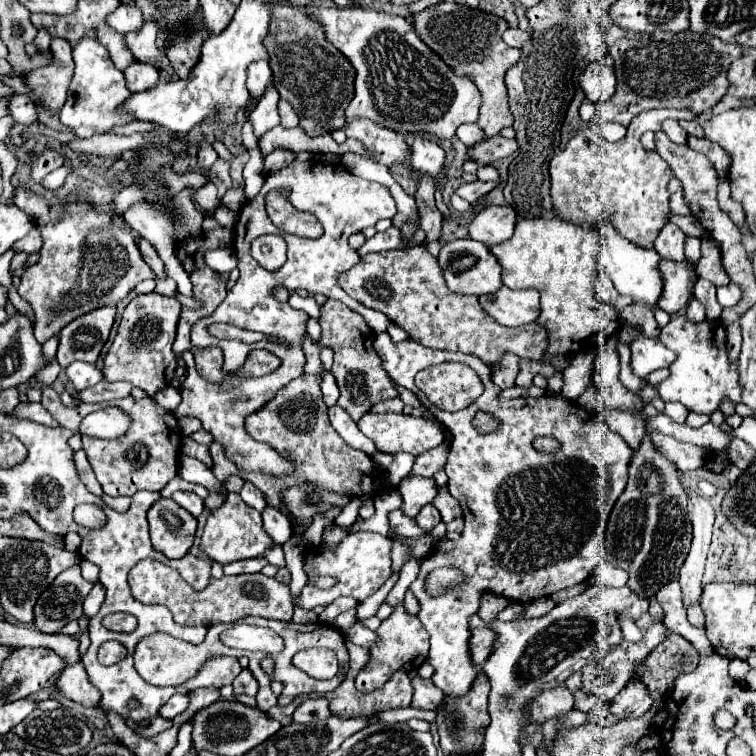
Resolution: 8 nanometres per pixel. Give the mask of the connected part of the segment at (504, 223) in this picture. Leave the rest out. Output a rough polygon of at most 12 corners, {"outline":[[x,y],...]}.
{"outline":[[487,206],[469,236],[495,246],[513,236],[515,210]]}

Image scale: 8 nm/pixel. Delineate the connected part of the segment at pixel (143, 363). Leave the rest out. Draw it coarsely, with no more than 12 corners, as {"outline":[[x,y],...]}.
{"outline":[[135,296],[103,360],[107,382],[171,384],[181,304]]}

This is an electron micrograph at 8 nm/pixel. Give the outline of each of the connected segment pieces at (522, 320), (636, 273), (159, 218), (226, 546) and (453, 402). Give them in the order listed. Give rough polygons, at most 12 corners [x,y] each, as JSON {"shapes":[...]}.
{"shapes":[[[511,290],[479,298],[497,324],[535,322],[537,290]],[[601,218],[599,266],[619,294],[655,310],[661,256]],[[137,202],[123,214],[155,246],[165,274],[191,296],[167,210]],[[231,492],[207,518],[201,550],[219,564],[273,544],[261,512]],[[455,362],[421,370],[415,384],[431,404],[467,408],[479,376]]]}

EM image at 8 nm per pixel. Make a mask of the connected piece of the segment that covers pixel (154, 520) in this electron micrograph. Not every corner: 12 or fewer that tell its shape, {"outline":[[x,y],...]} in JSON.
{"outline":[[171,498],[147,512],[153,548],[181,558],[197,520]]}

